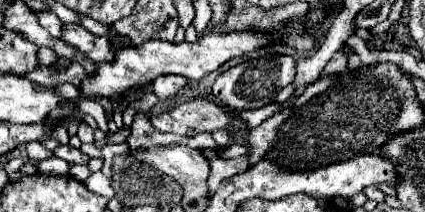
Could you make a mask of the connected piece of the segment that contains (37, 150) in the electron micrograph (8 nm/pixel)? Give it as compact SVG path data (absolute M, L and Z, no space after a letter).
M31 141L31 143L27 145L27 153L29 153L29 159L35 159L35 161L41 161L41 159L53 157L53 153L47 151L39 141Z

